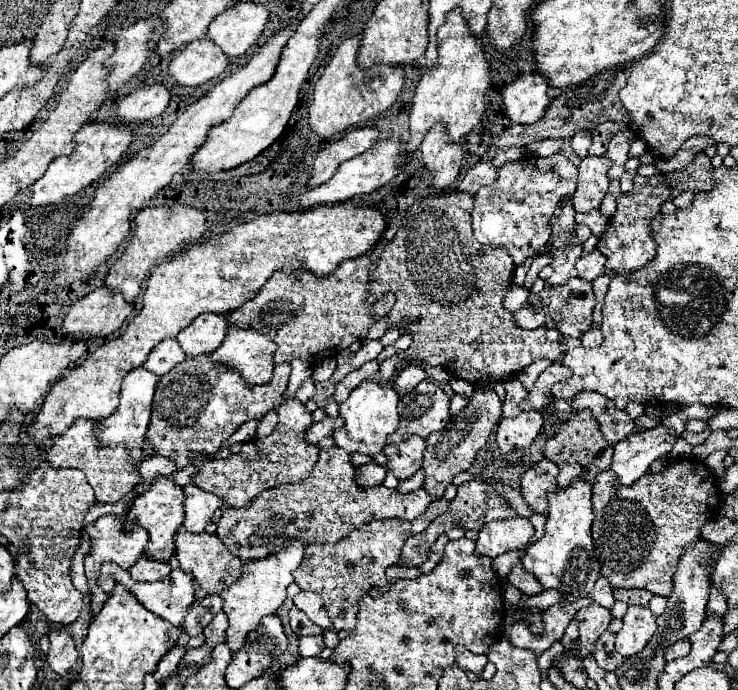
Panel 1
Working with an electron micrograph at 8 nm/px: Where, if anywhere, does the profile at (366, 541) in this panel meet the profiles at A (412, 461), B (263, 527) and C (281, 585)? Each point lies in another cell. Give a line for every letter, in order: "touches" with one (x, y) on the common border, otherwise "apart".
A: apart
B: touches (370, 522)
C: touches (300, 564)

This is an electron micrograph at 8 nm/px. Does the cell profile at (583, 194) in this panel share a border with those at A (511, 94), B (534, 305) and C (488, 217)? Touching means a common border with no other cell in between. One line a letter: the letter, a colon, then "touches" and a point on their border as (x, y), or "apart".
A: apart
B: apart
C: touches (576, 184)

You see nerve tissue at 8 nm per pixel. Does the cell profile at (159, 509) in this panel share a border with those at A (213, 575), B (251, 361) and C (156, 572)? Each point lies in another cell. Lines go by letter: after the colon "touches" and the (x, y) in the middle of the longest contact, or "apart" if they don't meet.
A: touches (174, 540)
B: apart
C: touches (155, 559)

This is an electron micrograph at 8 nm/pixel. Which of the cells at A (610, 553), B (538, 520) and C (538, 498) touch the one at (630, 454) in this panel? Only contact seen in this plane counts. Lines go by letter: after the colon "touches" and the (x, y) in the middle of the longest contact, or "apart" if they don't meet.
A: touches (622, 484)
B: apart
C: apart

